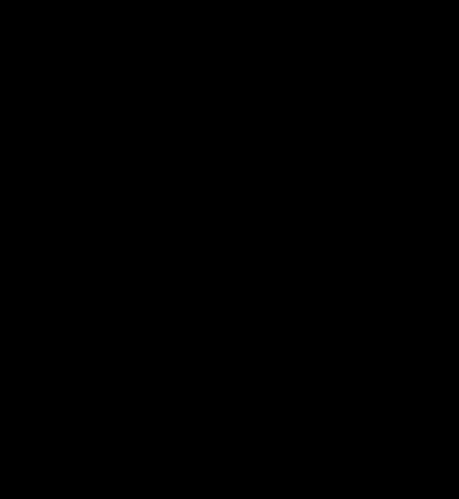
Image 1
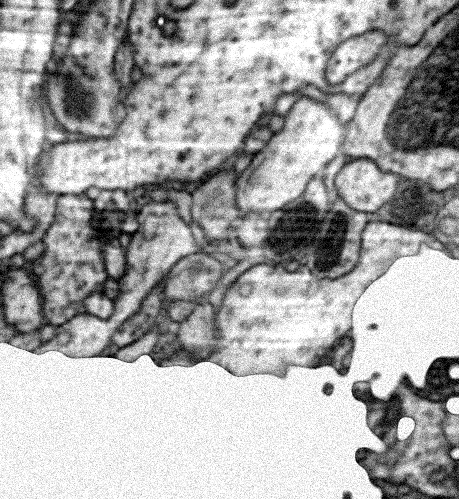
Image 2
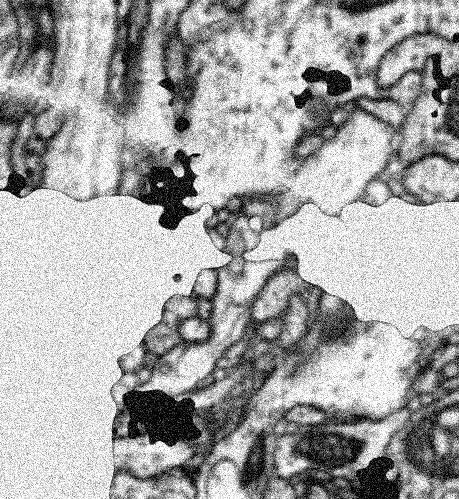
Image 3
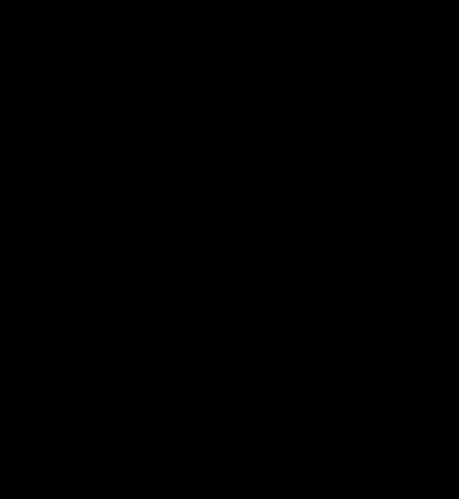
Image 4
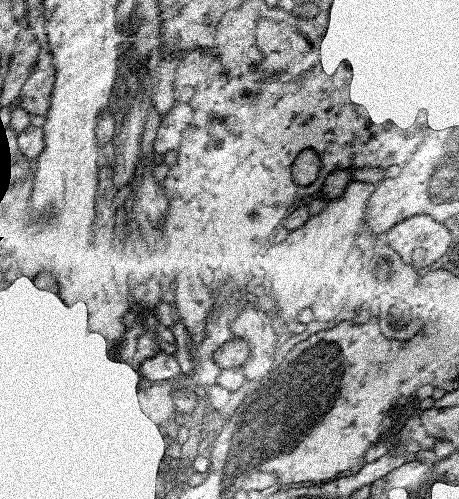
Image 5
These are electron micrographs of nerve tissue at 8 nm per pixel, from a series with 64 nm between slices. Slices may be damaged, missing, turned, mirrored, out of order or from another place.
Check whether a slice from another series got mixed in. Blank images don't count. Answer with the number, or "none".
none

